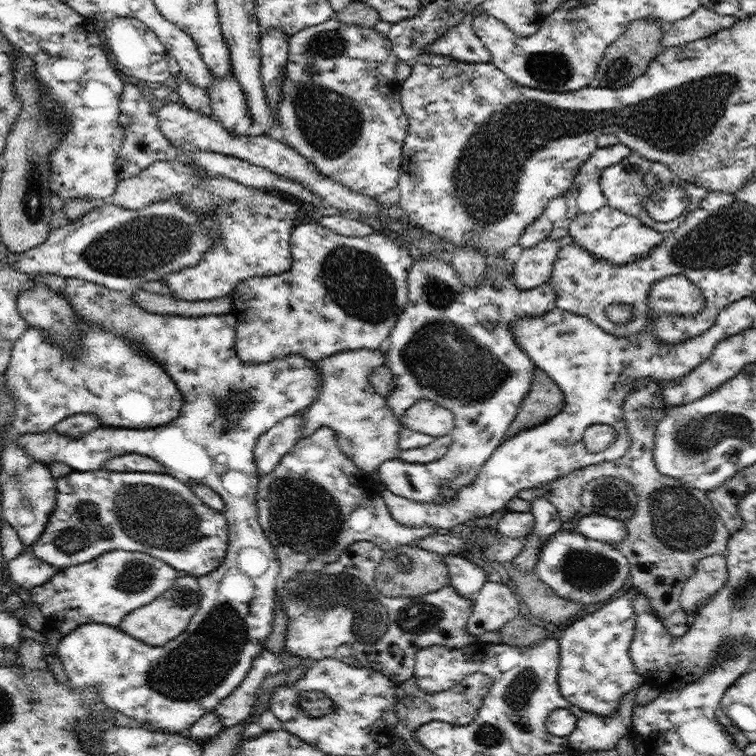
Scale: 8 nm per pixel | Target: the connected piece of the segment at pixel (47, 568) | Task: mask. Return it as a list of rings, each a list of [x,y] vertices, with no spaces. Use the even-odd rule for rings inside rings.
[[[31,550],[23,552],[7,564],[9,577],[22,588],[30,590],[44,584],[59,570],[38,559]]]

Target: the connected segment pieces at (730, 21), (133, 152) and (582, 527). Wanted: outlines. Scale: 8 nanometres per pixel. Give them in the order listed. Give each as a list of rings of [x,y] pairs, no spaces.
[[[700,5],[696,11],[685,19],[672,23],[668,32],[663,34],[662,48],[677,47],[702,40],[736,24],[745,17],[743,12],[734,15],[719,15],[712,7]]]
[[[126,79],[119,98],[121,113],[130,118],[129,123],[125,126],[125,139],[115,162],[119,180],[137,175],[155,162],[180,160],[177,148],[160,130],[158,115],[151,109],[152,103],[144,99],[145,91],[145,88],[138,86],[135,81]]]
[[[599,515],[582,517],[576,529],[588,538],[607,543],[622,542],[628,534],[628,527],[624,521]]]

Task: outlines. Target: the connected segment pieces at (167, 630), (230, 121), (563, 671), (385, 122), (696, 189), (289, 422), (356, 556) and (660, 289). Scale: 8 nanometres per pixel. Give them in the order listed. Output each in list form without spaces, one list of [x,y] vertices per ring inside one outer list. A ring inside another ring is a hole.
[[[194,575],[178,577],[174,584],[165,590],[156,600],[149,602],[145,607],[137,608],[126,615],[120,623],[120,628],[130,636],[141,640],[153,647],[169,643],[170,640],[181,635],[189,625],[190,619],[198,610],[202,593]]]
[[[232,71],[225,78],[213,76],[213,84],[209,86],[208,94],[212,116],[233,136],[248,135],[253,122],[248,112],[245,92]]]
[[[628,586],[622,595],[608,601],[600,609],[562,626],[558,634],[560,658],[557,681],[559,689],[568,702],[583,711],[604,717],[614,716],[620,699],[631,690],[638,689],[644,684],[643,676],[638,674],[629,653],[637,624],[633,607],[633,600],[637,594],[639,594],[638,589]]]
[[[335,12],[330,20],[305,28],[289,38],[289,55],[285,68],[285,79],[281,82],[281,101],[279,102],[279,125],[282,126],[283,140],[302,156],[311,160],[315,167],[330,180],[346,185],[350,190],[364,196],[378,198],[381,194],[397,186],[401,173],[402,145],[404,144],[409,122],[401,105],[402,82],[396,79],[396,61],[399,59],[393,51],[387,37],[380,36],[374,27],[362,27],[354,24],[344,24],[337,19]]]
[[[632,151],[626,158],[623,158],[616,164],[604,168],[599,177],[599,186],[602,190],[602,194],[607,198],[608,205],[620,212],[626,213],[627,215],[639,218],[646,226],[661,232],[664,237],[671,236],[672,233],[687,219],[689,213],[698,208],[698,205],[702,200],[705,200],[706,195],[709,193],[707,188],[696,186],[696,184],[678,178],[678,176],[676,176],[666,164],[654,160],[648,160],[636,151]],[[646,174],[655,174],[658,177],[658,186],[676,184],[681,185],[686,191],[689,203],[685,208],[685,211],[678,218],[675,218],[670,222],[658,222],[651,218],[649,212],[646,210],[645,198],[654,191],[654,188],[644,184],[643,178]]]
[[[299,411],[276,423],[256,441],[253,453],[259,476],[272,472],[282,457],[292,451],[293,446],[301,439],[302,421],[303,413]]]
[[[360,540],[351,543],[351,545],[339,556],[339,559],[336,562],[328,563],[320,572],[303,572],[300,576],[295,576],[292,580],[279,580],[278,587],[276,588],[277,604],[278,601],[282,601],[281,604],[289,618],[285,649],[290,652],[291,655],[309,658],[314,661],[322,658],[338,659],[353,667],[372,669],[381,672],[395,683],[400,684],[413,676],[415,669],[415,654],[423,648],[432,646],[464,648],[478,640],[478,638],[470,634],[466,629],[467,620],[472,614],[473,598],[460,596],[460,593],[456,592],[456,589],[450,584],[441,588],[439,591],[422,596],[401,596],[394,598],[383,595],[375,585],[375,570],[384,555],[385,550],[382,550],[377,544],[366,540]]]
[[[668,276],[650,289],[650,317],[658,319],[662,314],[674,316],[697,316],[706,307],[702,291],[686,276]]]

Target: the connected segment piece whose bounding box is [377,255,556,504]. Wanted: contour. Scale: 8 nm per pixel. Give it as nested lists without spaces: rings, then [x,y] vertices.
[[[515,255],[504,257],[489,256],[487,258],[487,272],[484,273],[484,277],[482,277],[479,286],[466,286],[462,284],[462,281],[458,279],[458,273],[452,269],[452,264],[446,264],[442,259],[435,259],[427,256],[423,257],[423,259],[414,260],[414,263],[412,263],[412,269],[408,272],[408,279],[406,279],[407,289],[409,290],[408,301],[406,302],[406,307],[402,310],[402,314],[398,317],[398,322],[389,332],[384,347],[385,365],[392,373],[394,373],[396,380],[396,386],[392,389],[393,393],[388,395],[385,399],[387,405],[392,409],[392,412],[399,418],[402,418],[405,415],[405,411],[420,400],[424,398],[431,399],[432,402],[453,412],[455,425],[451,434],[451,445],[442,458],[432,461],[431,463],[409,463],[398,458],[388,460],[382,464],[381,469],[378,470],[377,473],[379,474],[381,484],[390,490],[390,492],[393,492],[398,496],[403,496],[408,500],[423,502],[424,504],[445,504],[445,502],[451,502],[462,488],[467,484],[472,484],[477,479],[478,472],[480,472],[484,463],[491,457],[491,454],[496,450],[496,447],[500,446],[500,443],[505,438],[506,431],[510,428],[512,421],[516,418],[522,400],[525,399],[525,396],[531,389],[533,373],[536,366],[534,362],[530,360],[526,351],[523,351],[523,348],[515,341],[513,332],[511,331],[511,322],[520,319],[520,317],[540,317],[546,315],[552,308],[556,307],[556,293],[551,287],[550,282],[538,285],[536,288],[531,288],[530,290],[518,288],[516,286],[516,281],[514,281],[514,263]]]

